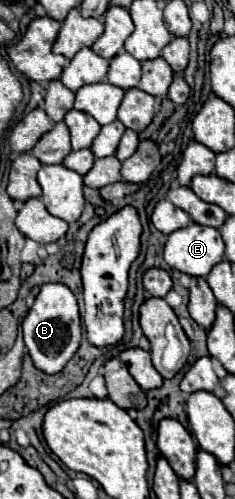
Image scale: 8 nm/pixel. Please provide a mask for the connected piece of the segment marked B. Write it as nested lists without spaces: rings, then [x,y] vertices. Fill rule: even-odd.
[[[58,282],[42,284],[30,312],[22,320],[22,328],[24,328],[26,348],[36,364],[36,368],[40,368],[42,372],[48,372],[48,374],[60,372],[64,368],[64,364],[74,356],[83,337],[78,303],[72,290]]]

